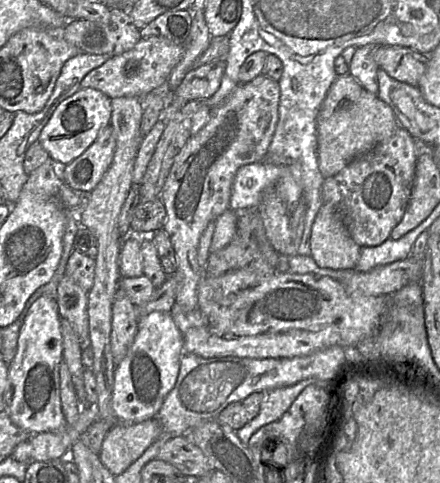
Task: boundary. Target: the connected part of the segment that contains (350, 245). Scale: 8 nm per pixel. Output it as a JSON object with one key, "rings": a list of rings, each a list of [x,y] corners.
{"rings":[[[323,203],[310,235],[310,256],[317,266],[331,270],[353,270],[360,258],[360,250],[336,209]]]}

